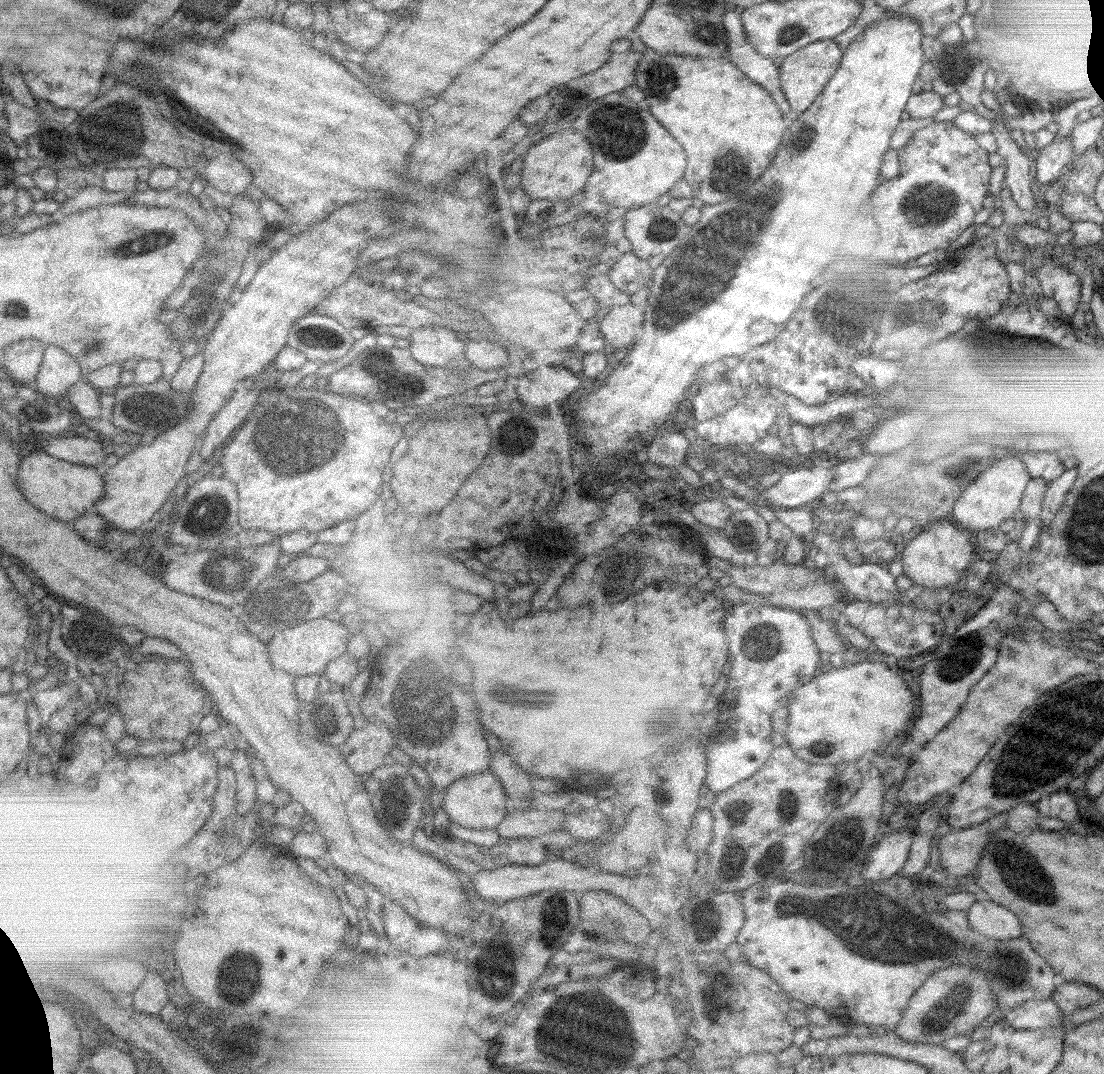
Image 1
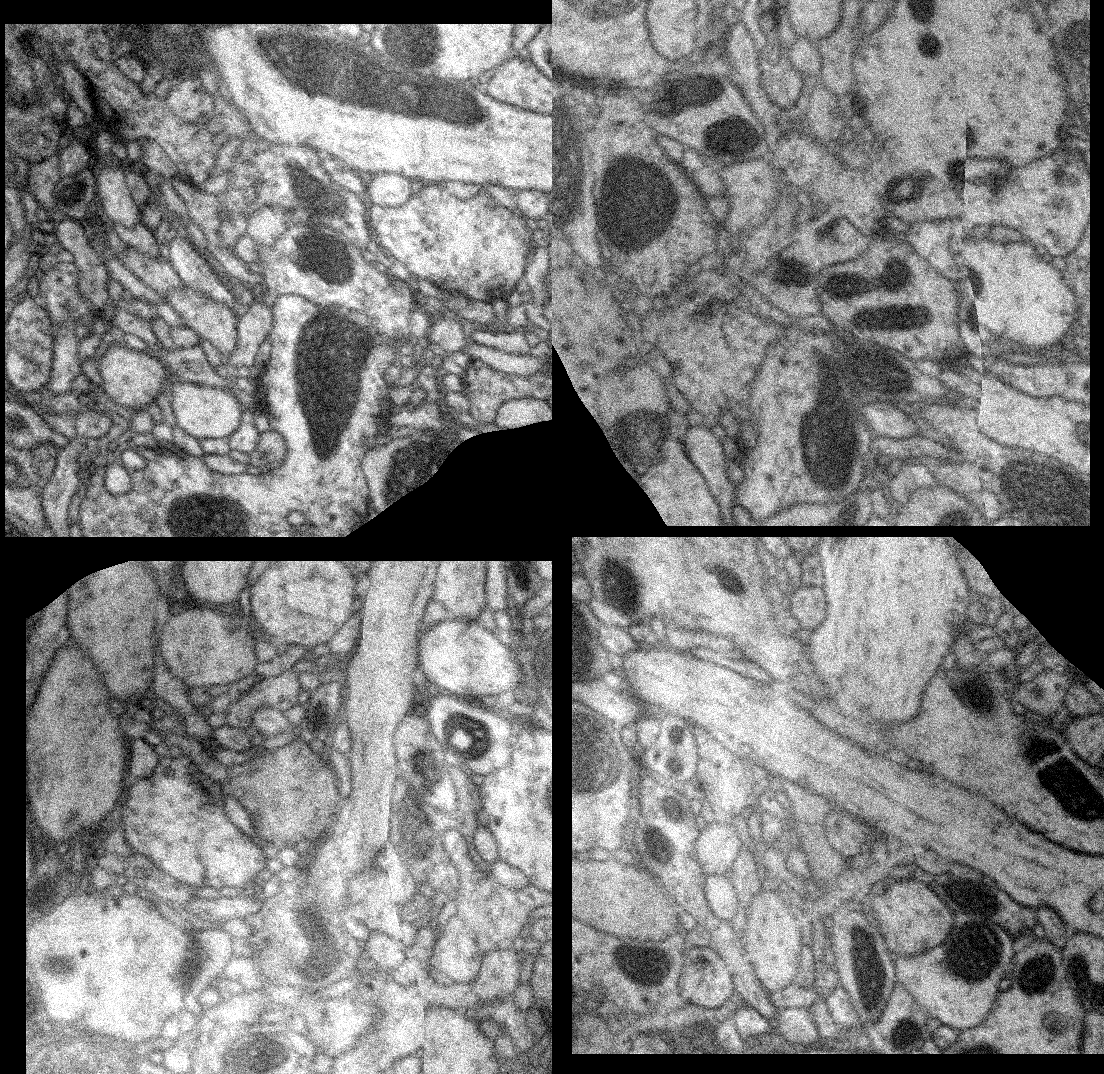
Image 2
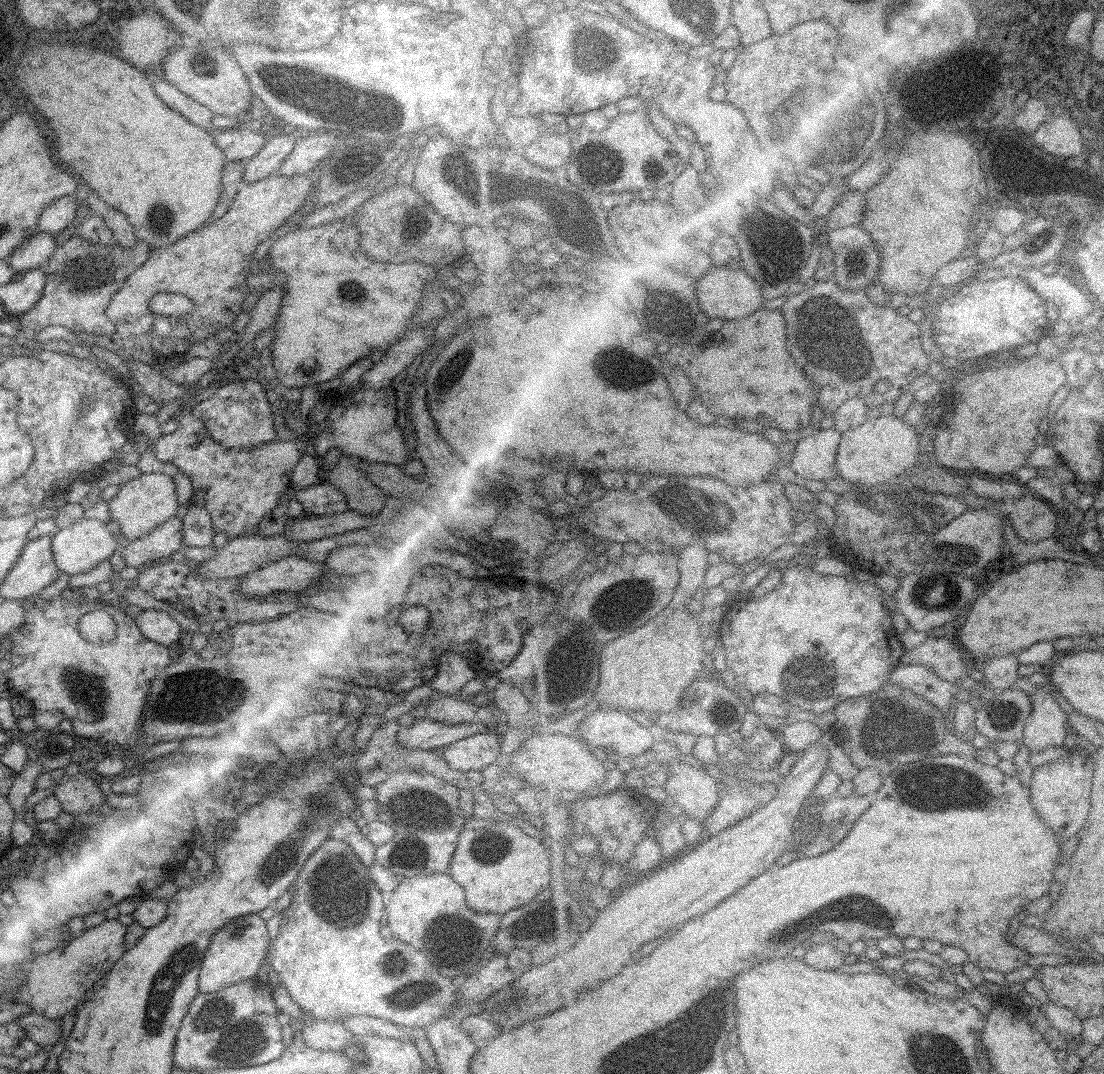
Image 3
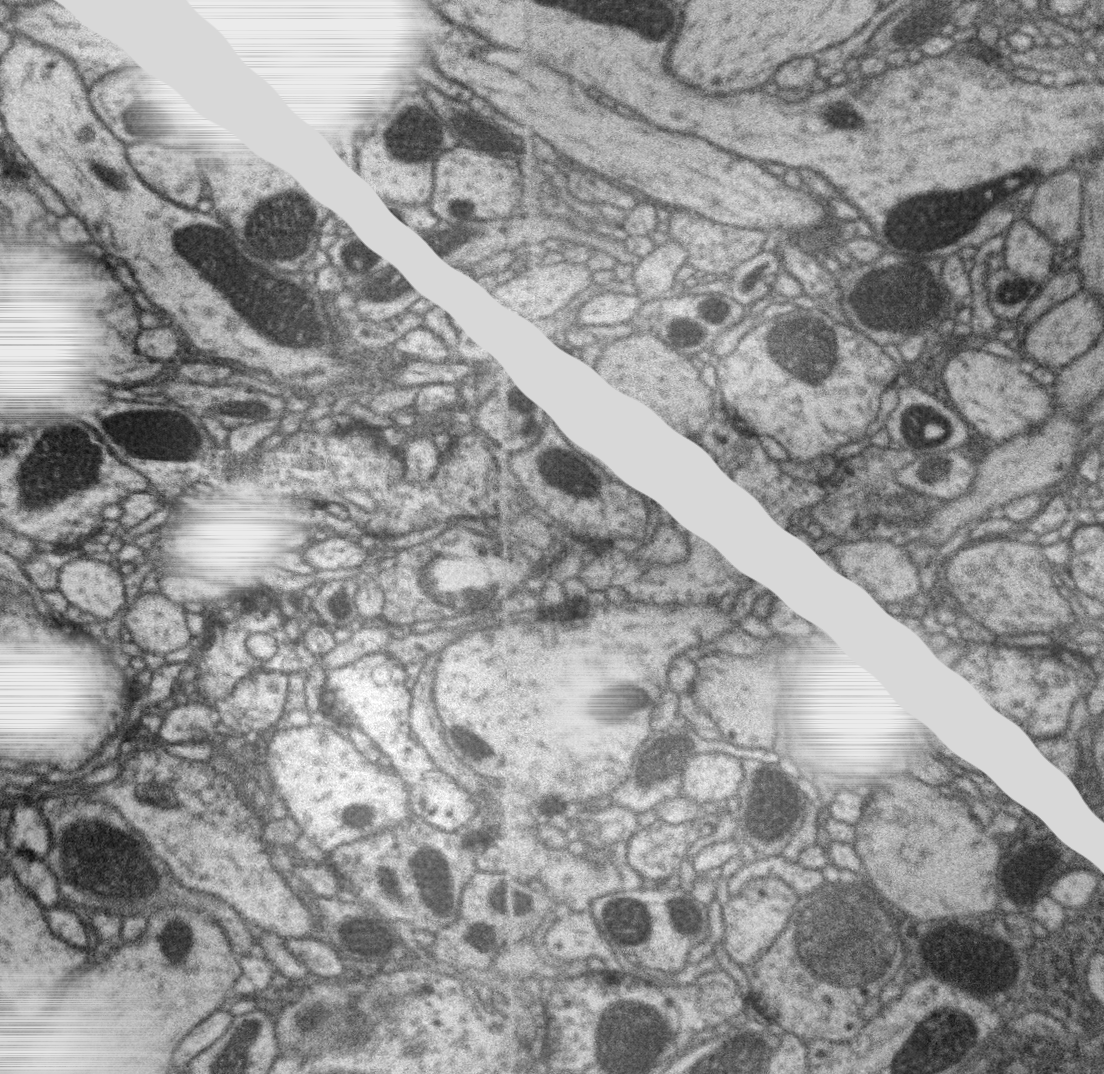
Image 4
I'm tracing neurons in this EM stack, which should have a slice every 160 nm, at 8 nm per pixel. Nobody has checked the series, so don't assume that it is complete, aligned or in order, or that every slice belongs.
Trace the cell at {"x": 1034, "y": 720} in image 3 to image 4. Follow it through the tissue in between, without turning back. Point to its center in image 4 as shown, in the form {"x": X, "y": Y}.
{"x": 1025, "y": 251}

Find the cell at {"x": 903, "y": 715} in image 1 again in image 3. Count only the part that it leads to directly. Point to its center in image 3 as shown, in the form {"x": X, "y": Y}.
{"x": 337, "y": 307}

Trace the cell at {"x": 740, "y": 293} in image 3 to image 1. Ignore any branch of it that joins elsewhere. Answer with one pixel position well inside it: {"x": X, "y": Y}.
{"x": 478, "y": 803}

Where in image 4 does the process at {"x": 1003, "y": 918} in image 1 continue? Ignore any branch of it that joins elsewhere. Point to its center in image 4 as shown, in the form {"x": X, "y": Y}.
{"x": 206, "y": 1031}

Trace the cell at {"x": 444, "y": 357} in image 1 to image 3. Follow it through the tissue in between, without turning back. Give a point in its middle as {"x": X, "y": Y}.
{"x": 697, "y": 791}

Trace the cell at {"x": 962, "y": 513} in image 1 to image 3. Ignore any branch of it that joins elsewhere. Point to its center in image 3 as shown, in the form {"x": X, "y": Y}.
{"x": 76, "y": 548}

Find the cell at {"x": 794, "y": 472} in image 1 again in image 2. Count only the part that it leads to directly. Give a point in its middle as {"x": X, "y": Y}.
{"x": 117, "y": 203}

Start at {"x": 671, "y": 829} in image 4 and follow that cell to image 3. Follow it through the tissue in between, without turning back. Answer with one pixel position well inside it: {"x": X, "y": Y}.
{"x": 649, "y": 232}

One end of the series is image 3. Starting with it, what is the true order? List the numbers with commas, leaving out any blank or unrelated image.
3, 4, 2, 1

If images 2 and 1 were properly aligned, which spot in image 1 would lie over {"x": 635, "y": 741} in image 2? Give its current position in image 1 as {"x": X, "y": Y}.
{"x": 297, "y": 376}

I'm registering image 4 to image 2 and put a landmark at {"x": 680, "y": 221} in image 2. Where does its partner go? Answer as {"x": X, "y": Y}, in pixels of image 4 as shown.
{"x": 586, "y": 1010}

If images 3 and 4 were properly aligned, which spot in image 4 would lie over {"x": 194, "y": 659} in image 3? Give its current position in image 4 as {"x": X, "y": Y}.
{"x": 175, "y": 472}

